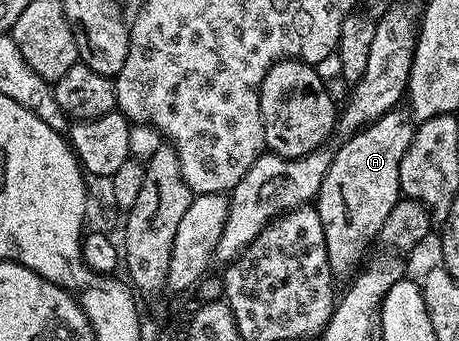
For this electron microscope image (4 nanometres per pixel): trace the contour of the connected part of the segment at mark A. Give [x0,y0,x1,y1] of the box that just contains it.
[314,107,415,278]

